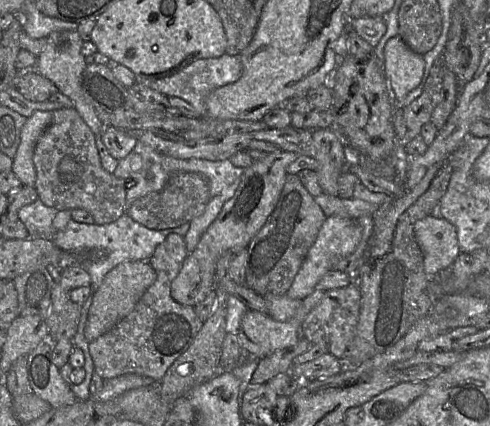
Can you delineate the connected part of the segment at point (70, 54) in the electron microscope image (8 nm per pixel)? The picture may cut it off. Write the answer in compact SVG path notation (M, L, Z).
M53 31L47 37L47 45L36 58L36 71L49 79L58 91L71 99L73 108L96 135L101 135L103 124L98 119L93 107L84 98L80 85L81 75L86 66L85 56L81 54L83 40L77 31Z

